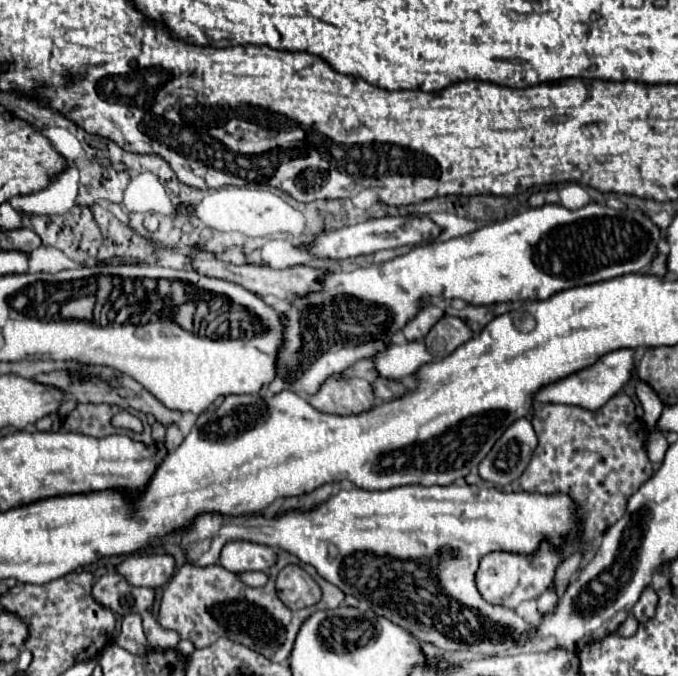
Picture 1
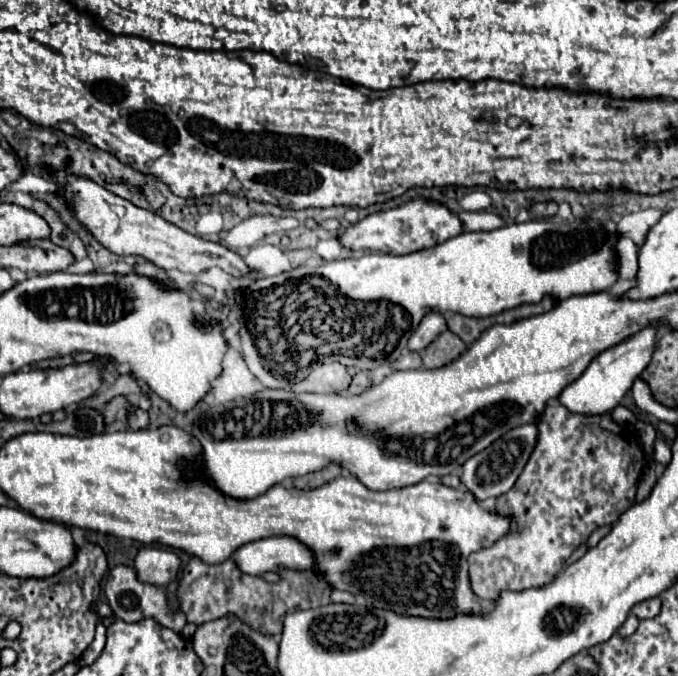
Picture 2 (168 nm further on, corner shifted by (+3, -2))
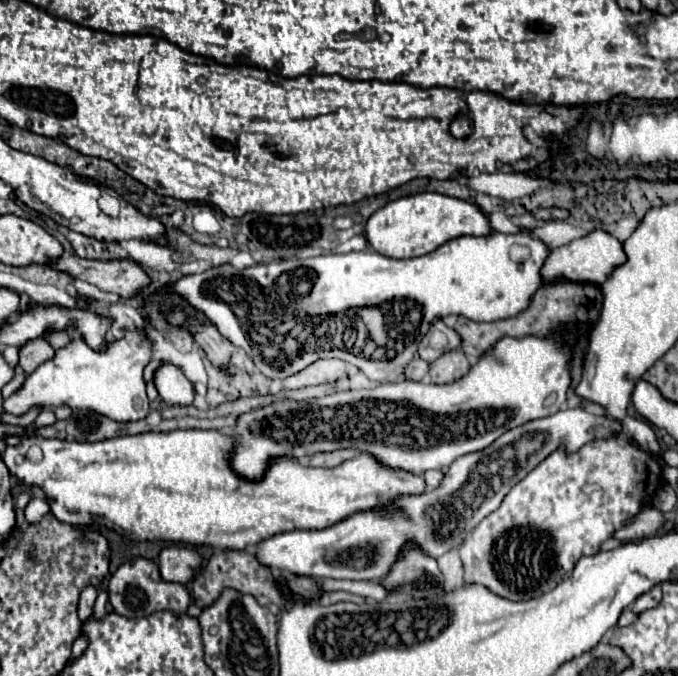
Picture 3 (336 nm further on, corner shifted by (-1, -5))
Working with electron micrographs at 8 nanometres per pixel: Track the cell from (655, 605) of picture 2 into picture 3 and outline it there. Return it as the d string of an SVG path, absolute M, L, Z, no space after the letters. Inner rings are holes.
M656 584L656 586L652 586L648 592L640 594L640 596L630 604L630 608L632 608L634 614L642 614L644 610L650 610L652 606L658 606L658 602L660 602L660 586Z

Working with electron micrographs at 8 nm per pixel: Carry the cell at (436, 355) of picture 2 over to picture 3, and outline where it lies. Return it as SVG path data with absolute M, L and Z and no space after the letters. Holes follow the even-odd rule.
M454 350L448 354L442 354L438 360L430 364L430 380L434 384L452 384L466 376L470 370L470 364L462 350Z

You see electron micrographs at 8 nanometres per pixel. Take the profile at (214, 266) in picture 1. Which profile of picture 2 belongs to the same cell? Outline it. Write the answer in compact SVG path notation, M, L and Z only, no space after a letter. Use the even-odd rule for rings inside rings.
M58 173L56 181L66 191L76 193L76 199L68 201L68 203L74 207L78 221L106 249L110 249L116 255L140 255L140 257L148 259L150 263L154 263L156 267L160 267L164 271L178 269L182 273L202 273L202 271L208 271L212 267L220 267L222 271L226 271L228 275L232 275L236 279L242 279L252 271L236 251L230 251L228 247L224 247L220 243L206 241L206 239L202 239L198 235L190 235L186 231L178 229L176 225L164 221L156 213L140 209L140 207L132 205L130 201L106 191L104 187L92 183L90 179L68 179L68 175ZM112 205L122 205L126 209L124 217L118 217L112 211Z

